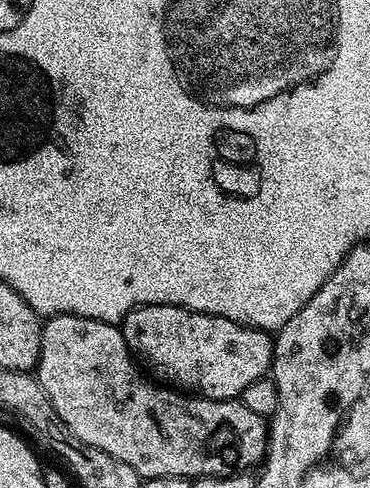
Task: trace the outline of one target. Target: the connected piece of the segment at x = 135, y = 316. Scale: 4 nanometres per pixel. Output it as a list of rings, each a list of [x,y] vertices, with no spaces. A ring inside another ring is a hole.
[[[175,305],[136,307],[121,320],[119,326],[130,355],[140,360],[146,368],[149,366],[148,370],[162,384],[185,393],[192,393],[202,399],[237,399],[243,393],[243,389],[251,385],[251,381],[266,378],[273,365],[274,336],[270,332],[244,327],[241,323],[192,311],[186,307]]]

